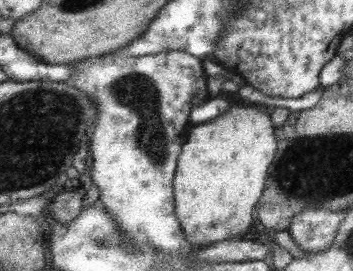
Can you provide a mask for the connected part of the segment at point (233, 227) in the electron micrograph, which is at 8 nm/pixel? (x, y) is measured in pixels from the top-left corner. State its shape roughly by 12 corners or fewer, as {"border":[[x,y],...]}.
{"border":[[270,115],[190,128],[176,219],[203,248],[249,229],[275,155]]}

